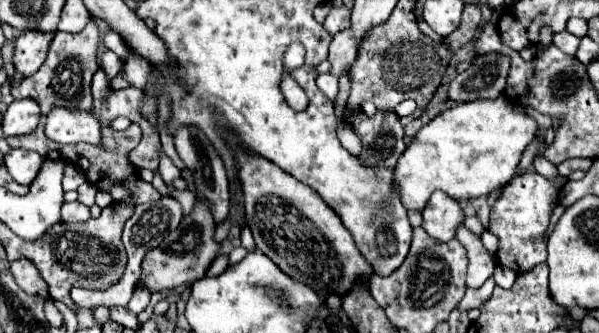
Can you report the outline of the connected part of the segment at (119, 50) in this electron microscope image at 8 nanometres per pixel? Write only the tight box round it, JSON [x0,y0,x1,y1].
[104,32,130,60]

